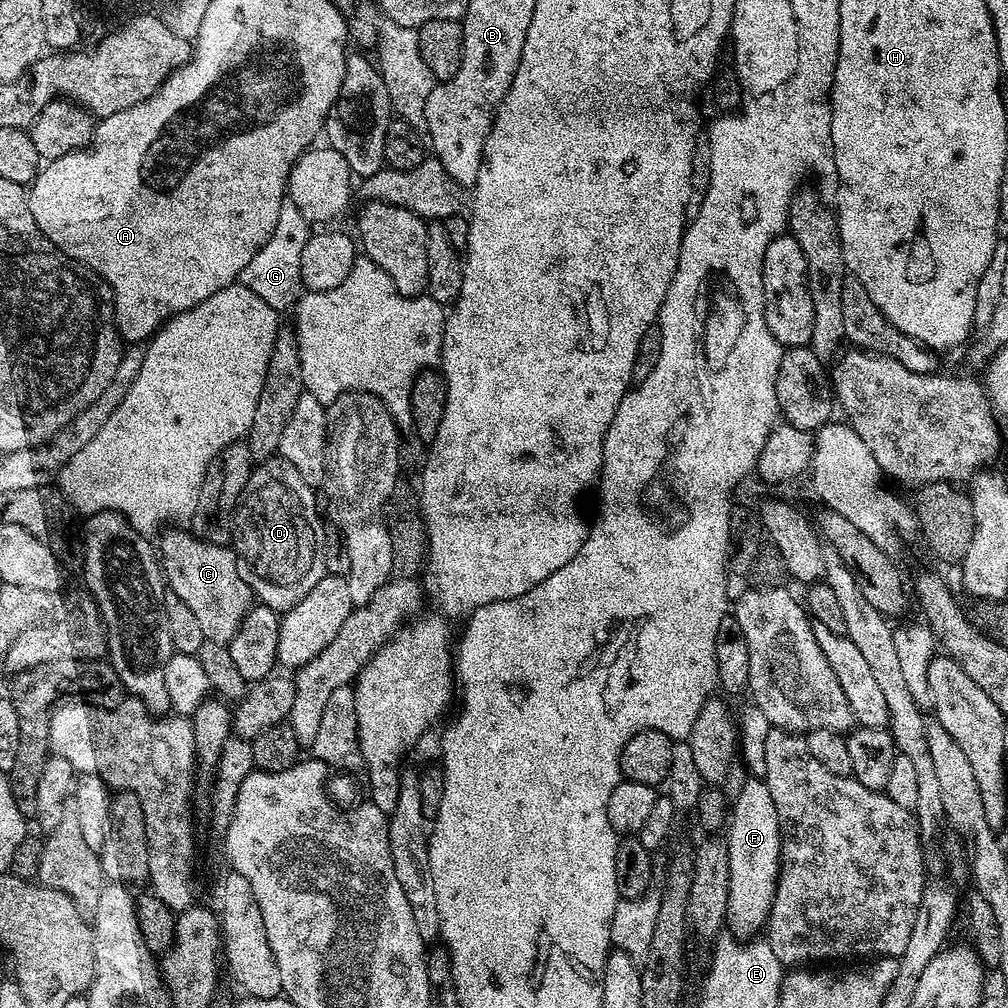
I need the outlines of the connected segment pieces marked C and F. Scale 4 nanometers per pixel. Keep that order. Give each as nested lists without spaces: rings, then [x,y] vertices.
[[[170,528],[164,536],[163,556],[162,576],[169,591],[188,605],[205,640],[227,645],[254,603],[249,579],[235,551],[208,543],[187,529]]]
[[[745,779],[742,790],[731,801],[726,843],[730,862],[730,902],[726,924],[731,935],[752,938],[765,931],[780,877],[778,810],[774,810],[774,798],[770,798],[770,790],[763,779]]]

